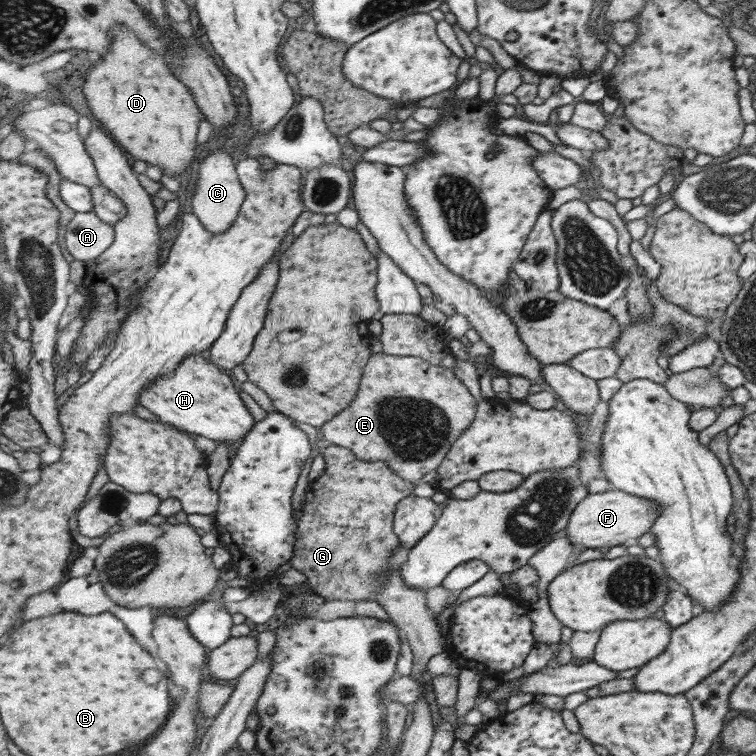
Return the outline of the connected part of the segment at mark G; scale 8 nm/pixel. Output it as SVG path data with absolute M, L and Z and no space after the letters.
M329 444L323 453L325 463L324 473L316 480L310 482L310 485L306 492L306 500L303 504L302 511L303 516L300 517L299 527L300 533L296 536L298 547L296 553L290 564L293 568L301 572L301 577L308 578L312 585L312 590L316 594L323 596L327 600L369 600L375 599L378 592L386 585L386 580L390 577L391 558L393 558L393 552L400 544L400 538L395 531L396 510L402 500L405 500L408 496L413 494L416 483L405 480L401 475L397 474L392 467L382 461L377 462L365 462L364 459L359 459L351 449Z

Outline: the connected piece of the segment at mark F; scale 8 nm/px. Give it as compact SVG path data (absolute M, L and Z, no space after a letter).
M611 487L603 493L590 494L581 502L563 534L582 550L628 545L649 533L661 513L660 504L654 500Z

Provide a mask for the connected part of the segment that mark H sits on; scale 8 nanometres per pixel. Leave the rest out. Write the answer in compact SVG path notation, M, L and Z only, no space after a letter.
M189 356L180 368L158 378L144 390L140 404L162 422L228 444L241 445L256 425L253 414L233 384L233 378L203 356Z

